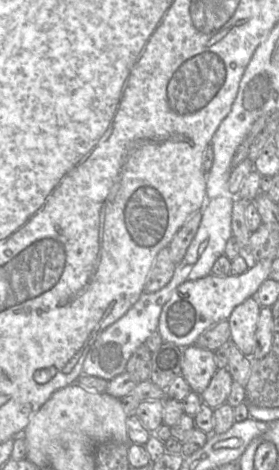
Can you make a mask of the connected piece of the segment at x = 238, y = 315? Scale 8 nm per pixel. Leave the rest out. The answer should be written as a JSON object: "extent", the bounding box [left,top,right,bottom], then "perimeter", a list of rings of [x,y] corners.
{"extent":[228,297,261,357],"perimeter":[[[254,297],[237,305],[228,318],[230,341],[247,357],[255,349],[255,333],[261,306]]]}

